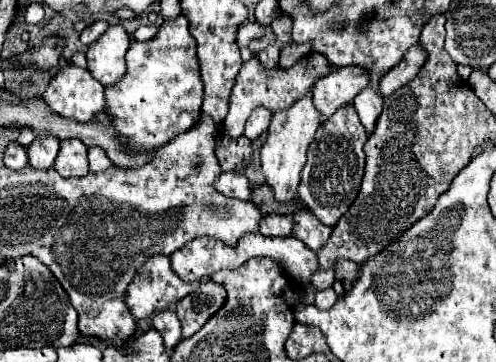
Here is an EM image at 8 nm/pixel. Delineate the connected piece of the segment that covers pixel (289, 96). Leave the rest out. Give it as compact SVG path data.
M311 54L307 60L295 62L291 68L283 70L281 66L275 68L265 68L257 56L251 56L243 68L237 74L237 82L235 82L230 96L229 114L227 118L221 122L219 126L219 134L227 136L227 138L239 138L243 134L243 126L249 118L249 114L257 108L263 106L271 112L277 110L287 110L293 102L304 96L317 82L317 76L327 76L331 72L331 64L323 54Z

